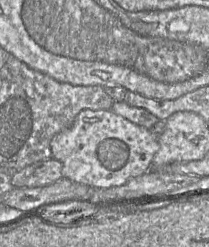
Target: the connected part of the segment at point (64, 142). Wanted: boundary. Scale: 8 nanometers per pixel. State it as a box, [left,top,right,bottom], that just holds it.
[50,109,159,188]

